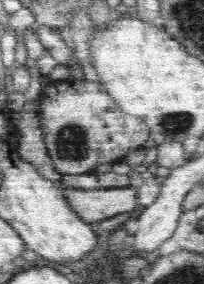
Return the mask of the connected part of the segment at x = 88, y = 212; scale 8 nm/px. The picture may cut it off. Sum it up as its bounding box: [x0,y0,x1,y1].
[65,187,138,224]

